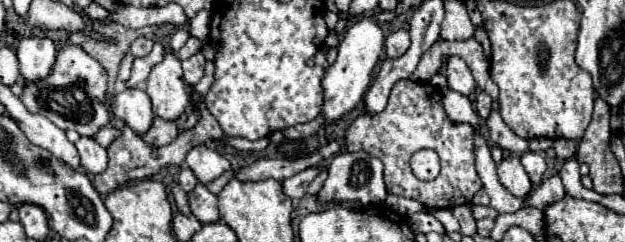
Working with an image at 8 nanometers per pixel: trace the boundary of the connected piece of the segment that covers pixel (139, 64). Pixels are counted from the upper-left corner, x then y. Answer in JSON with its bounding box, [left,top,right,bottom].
[126,42,166,86]

